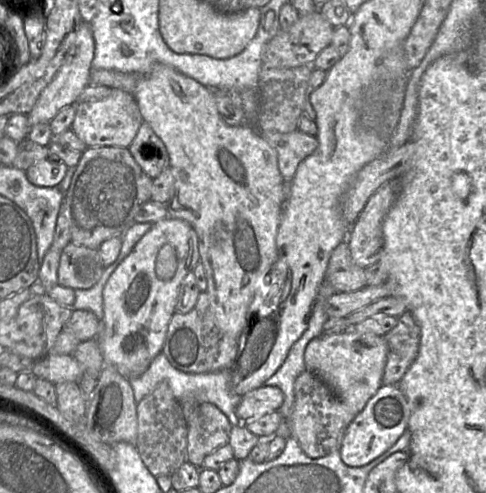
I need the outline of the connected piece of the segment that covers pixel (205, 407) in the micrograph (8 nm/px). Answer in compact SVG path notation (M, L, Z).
M200 404L187 418L187 461L201 468L206 456L229 442L233 425L214 404Z

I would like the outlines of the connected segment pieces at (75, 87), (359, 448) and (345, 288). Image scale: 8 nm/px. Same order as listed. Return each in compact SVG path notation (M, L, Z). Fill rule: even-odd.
M82 21L73 44L67 51L63 64L55 74L53 80L41 92L31 112L27 115L30 127L39 123L50 123L50 121L63 108L76 105L82 91L89 84L91 63L94 57L95 42L93 33L88 22Z
M382 385L347 427L339 449L342 461L350 467L361 467L379 457L407 429L410 414L410 405L398 386Z
M346 241L340 242L332 251L325 274L336 292L352 292L367 285L365 268L353 261Z

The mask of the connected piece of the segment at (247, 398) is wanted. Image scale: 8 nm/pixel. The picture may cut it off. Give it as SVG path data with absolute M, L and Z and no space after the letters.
M261 386L242 396L235 414L239 420L252 421L277 411L284 401L283 392L276 386Z

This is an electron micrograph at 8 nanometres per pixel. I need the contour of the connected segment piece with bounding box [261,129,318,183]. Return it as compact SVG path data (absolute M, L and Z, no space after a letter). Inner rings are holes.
M299 129L289 133L266 131L262 137L275 149L280 173L291 183L300 162L318 147L318 139Z

